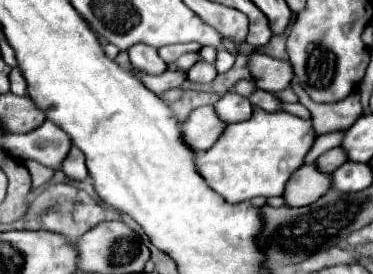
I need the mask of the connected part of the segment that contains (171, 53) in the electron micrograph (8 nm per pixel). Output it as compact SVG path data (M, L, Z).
M190 42L190 44L172 44L172 46L162 46L160 48L160 58L164 60L176 60L186 52L198 52L202 48L202 44Z

